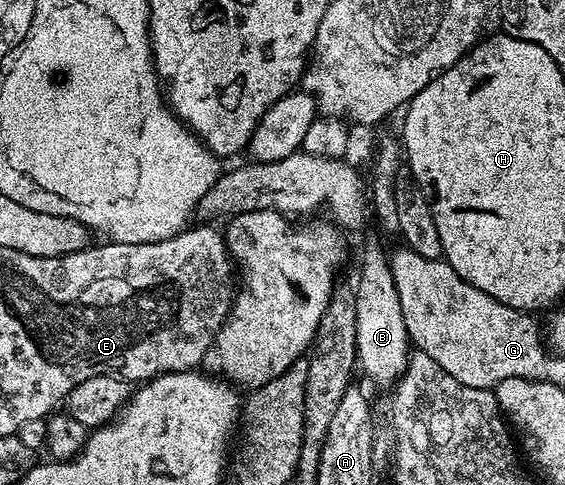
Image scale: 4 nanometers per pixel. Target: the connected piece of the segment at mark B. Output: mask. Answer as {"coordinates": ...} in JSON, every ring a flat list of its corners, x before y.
{"coordinates":[[375,239,366,241,361,255,361,271,354,286,356,297,356,349,360,370,377,383,391,385,405,372,411,354,409,334,403,321,399,293,394,277,380,243]]}

